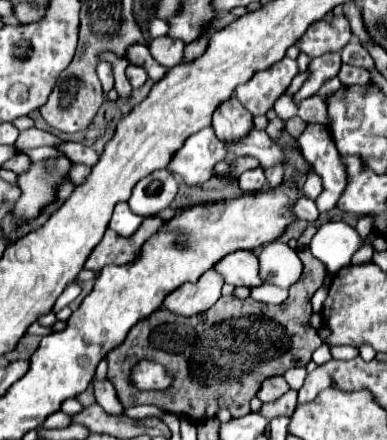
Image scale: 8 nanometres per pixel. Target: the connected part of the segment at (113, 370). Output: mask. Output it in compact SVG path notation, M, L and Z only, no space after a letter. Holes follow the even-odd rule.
M308 226L304 230L304 234L298 238L298 256L304 262L304 274L300 278L300 282L296 286L290 288L290 296L284 304L274 306L274 304L260 304L252 298L246 300L238 300L234 296L222 296L210 310L194 316L194 318L182 318L176 314L170 314L166 310L156 310L154 314L150 314L148 318L144 318L142 322L138 322L126 342L118 348L114 348L106 360L108 360L108 380L114 384L114 388L118 390L118 398L120 402L130 408L130 406L138 406L138 404L154 404L170 414L176 416L186 416L190 422L200 424L206 422L210 418L214 418L220 410L230 410L234 416L244 416L250 412L250 400L258 394L260 386L264 380L272 378L272 376L282 376L288 368L294 366L306 366L312 358L312 352L322 344L318 332L314 328L310 328L310 316L312 312L312 304L310 298L314 296L314 292L322 286L324 278L326 278L326 266L322 266L322 262L318 262L312 254L310 254L310 238L314 236L316 226ZM128 348L134 350L134 356L126 356ZM140 360L152 360L162 364L174 378L172 384L166 390L152 390L152 392L144 392L138 390L132 382L130 382L130 374L132 368L140 362Z

